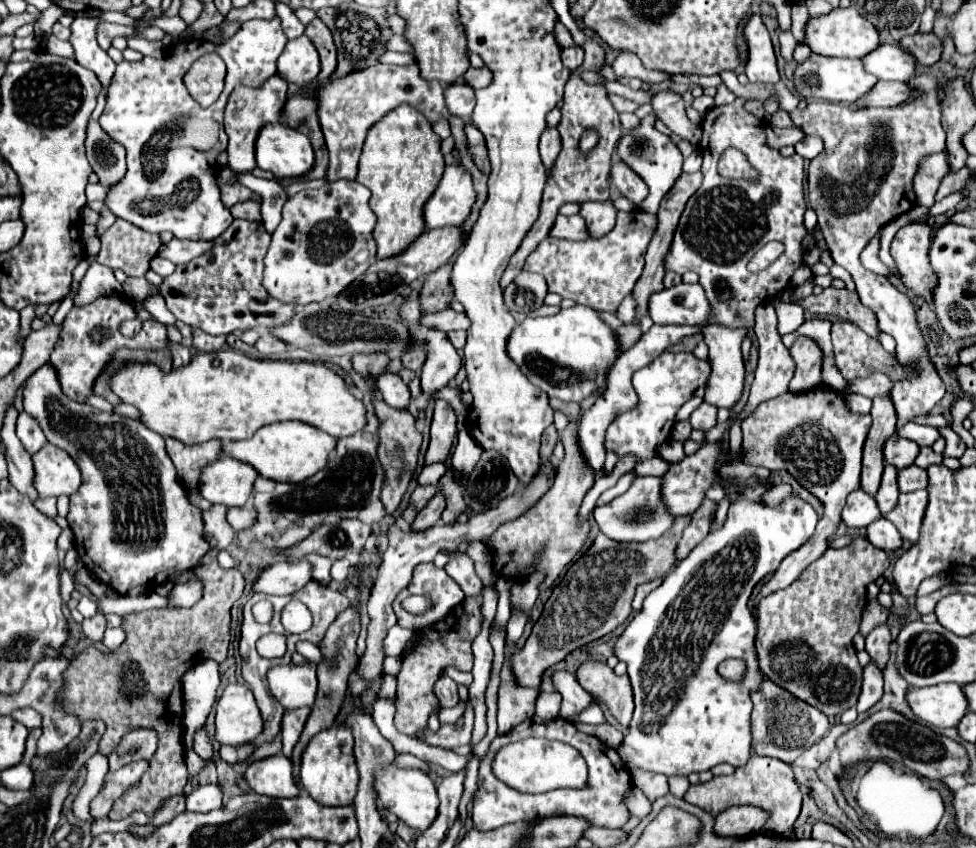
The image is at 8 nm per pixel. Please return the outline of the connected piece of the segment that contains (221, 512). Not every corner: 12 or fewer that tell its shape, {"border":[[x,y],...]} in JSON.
{"border":[[213,504],[203,512],[211,550],[233,542],[227,506]]}

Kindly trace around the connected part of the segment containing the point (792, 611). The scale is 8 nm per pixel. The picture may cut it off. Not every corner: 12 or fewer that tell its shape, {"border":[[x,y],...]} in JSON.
{"border":[[857,538],[761,598],[763,674],[829,718],[855,706],[853,636],[889,564]]}

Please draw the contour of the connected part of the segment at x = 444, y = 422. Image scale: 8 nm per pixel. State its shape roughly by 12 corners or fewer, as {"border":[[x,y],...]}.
{"border":[[435,400],[425,464],[447,460],[457,416],[447,400]]}

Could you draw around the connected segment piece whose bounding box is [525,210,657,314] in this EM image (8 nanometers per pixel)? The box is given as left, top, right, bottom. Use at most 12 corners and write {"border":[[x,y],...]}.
{"border":[[619,212],[593,240],[547,236],[525,270],[615,314],[643,272],[657,216]]}

